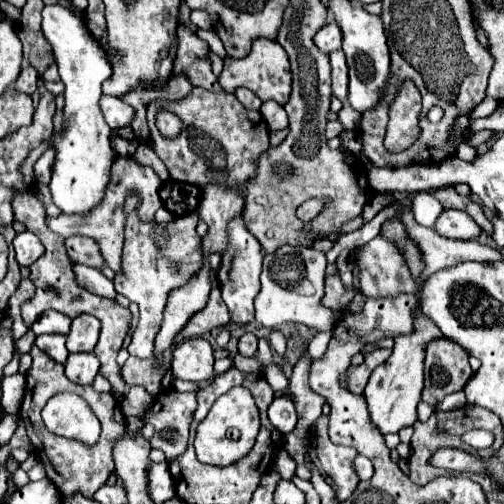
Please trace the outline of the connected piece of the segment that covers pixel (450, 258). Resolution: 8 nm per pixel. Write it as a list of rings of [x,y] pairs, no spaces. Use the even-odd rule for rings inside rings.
[[[403,204],[399,216],[399,222],[403,222],[409,238],[413,238],[415,246],[421,250],[425,268],[421,278],[431,276],[435,270],[457,266],[467,260],[475,262],[491,262],[491,260],[501,260],[501,254],[489,246],[479,244],[477,240],[449,240],[439,236],[433,228],[419,226],[411,214],[411,210]]]

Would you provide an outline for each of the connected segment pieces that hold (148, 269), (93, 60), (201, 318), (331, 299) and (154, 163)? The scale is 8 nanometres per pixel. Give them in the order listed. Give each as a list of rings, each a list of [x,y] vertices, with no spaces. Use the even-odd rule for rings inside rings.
[[[130,194],[124,204],[125,216],[125,248],[123,248],[123,274],[115,276],[115,290],[123,296],[127,296],[131,302],[135,302],[139,306],[139,322],[133,330],[131,342],[127,346],[131,356],[153,356],[153,340],[157,336],[157,330],[161,326],[161,318],[163,318],[163,308],[167,302],[167,296],[173,288],[183,286],[199,268],[201,268],[201,238],[195,232],[197,226],[197,214],[185,214],[177,220],[173,220],[171,224],[157,224],[157,222],[143,222],[137,218],[137,206],[132,203],[140,203],[137,194]]]
[[[63,6],[43,8],[43,32],[53,46],[55,62],[59,66],[61,80],[65,84],[65,110],[63,110],[63,134],[55,136],[55,166],[53,178],[49,182],[49,192],[53,204],[63,210],[63,214],[87,214],[97,206],[105,194],[105,184],[109,182],[109,168],[113,162],[113,150],[109,146],[111,128],[105,122],[99,98],[101,86],[111,78],[111,64],[107,52],[89,34],[85,20],[75,16]]]
[[[213,286],[207,306],[189,320],[187,328],[175,338],[175,344],[179,344],[185,338],[191,338],[191,336],[201,336],[213,328],[227,326],[229,322],[231,322],[231,318],[229,318],[227,306],[221,300],[221,290],[219,290],[219,286]]]
[[[328,275],[325,278],[325,294],[322,304],[334,311],[342,311],[356,294],[357,292],[347,289],[341,284],[339,275]]]
[[[141,143],[133,158],[145,166],[151,166],[159,175],[162,181],[171,181],[169,172],[164,163],[159,159],[156,153],[146,143]],[[170,179],[170,180],[169,180]]]

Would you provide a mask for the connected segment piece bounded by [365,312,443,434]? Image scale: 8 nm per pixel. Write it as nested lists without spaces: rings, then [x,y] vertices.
[[[419,312],[415,318],[415,332],[395,336],[393,354],[385,364],[373,370],[369,384],[365,388],[365,398],[369,404],[371,422],[377,426],[377,430],[381,430],[381,434],[391,432],[397,434],[401,428],[413,426],[413,422],[417,420],[417,404],[421,402],[421,390],[423,390],[425,346],[441,336],[443,334],[435,326],[435,322]]]

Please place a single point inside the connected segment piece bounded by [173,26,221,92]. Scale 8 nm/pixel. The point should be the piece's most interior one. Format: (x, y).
(192, 60)

